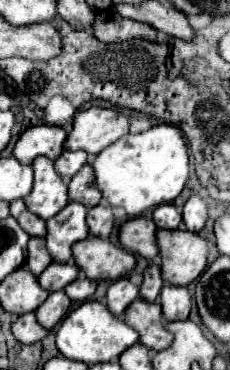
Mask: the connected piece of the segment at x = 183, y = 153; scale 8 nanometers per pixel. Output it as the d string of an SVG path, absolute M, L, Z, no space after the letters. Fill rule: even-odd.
M160 123L138 135L124 135L108 149L100 151L90 167L96 185L110 207L122 207L128 217L138 217L152 207L174 201L188 181L188 147L178 127Z

